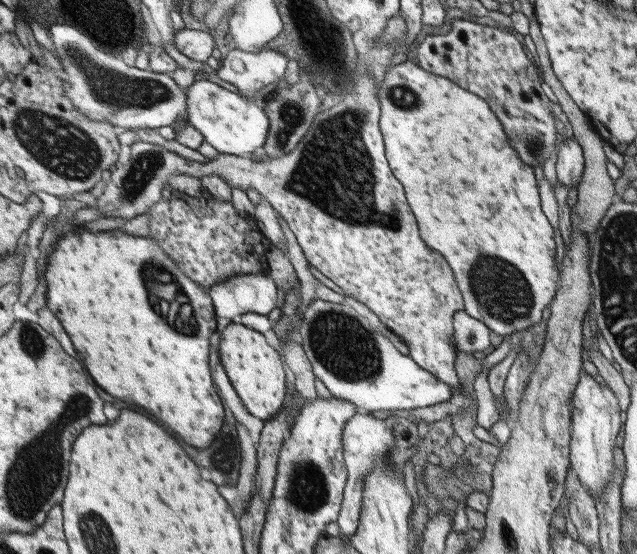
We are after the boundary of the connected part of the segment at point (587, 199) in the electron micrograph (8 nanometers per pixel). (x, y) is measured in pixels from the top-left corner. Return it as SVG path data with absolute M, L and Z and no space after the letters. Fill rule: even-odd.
M535 17L529 20L528 23L528 34L531 37L533 44L535 45L535 55L537 55L537 61L539 62L539 72L542 76L543 83L547 84L551 91L555 93L555 101L561 108L561 111L565 114L569 125L571 125L571 133L573 133L573 139L579 144L579 147L582 149L583 159L585 161L583 166L583 173L581 175L577 189L577 201L575 205L570 208L570 221L573 228L581 230L585 235L591 235L595 230L597 230L597 224L601 216L605 214L605 210L609 207L611 202L615 201L615 192L614 192L614 183L607 176L607 158L603 153L602 149L602 140L598 136L595 130L592 130L589 127L589 122L585 115L572 103L572 99L565 93L565 90L562 89L562 86L559 84L559 81L555 78L555 75L552 73L552 68L550 67L550 62L548 61L548 56L546 53L546 48L543 42L543 37L541 37L539 25L535 20Z

